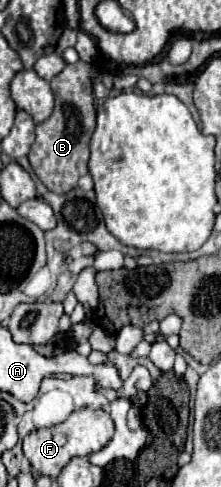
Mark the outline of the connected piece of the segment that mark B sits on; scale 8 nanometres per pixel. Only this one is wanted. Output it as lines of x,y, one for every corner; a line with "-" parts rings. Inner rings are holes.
78,61
74,65
66,65
50,83
56,97
54,111
50,119
36,125
36,141
30,147
28,159
34,173
52,193
68,193
78,185
78,179
88,173
88,157
90,157
90,137
96,127
96,111
94,97
90,85
90,65

